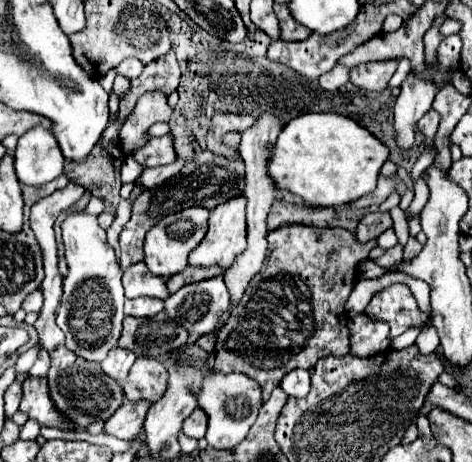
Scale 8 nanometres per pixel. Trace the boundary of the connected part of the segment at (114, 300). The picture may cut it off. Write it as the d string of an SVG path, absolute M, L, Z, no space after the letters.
M71 213L63 221L61 229L69 273L63 279L63 297L57 311L57 325L67 337L67 349L85 361L101 363L117 345L123 329L123 271L105 239L105 231L97 223L97 217L87 213Z

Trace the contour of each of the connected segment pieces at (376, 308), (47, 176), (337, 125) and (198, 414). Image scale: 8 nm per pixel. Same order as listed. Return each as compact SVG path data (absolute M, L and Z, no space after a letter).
M393 283L391 287L375 293L367 305L367 315L387 321L391 327L391 337L429 321L429 317L419 311L415 297L405 283Z
M33 127L19 137L15 149L15 173L23 185L43 185L63 173L65 157L51 131Z
M305 113L295 117L281 129L279 139L275 143L275 153L269 163L269 171L271 177L275 177L279 189L287 189L293 195L305 199L309 207L337 207L353 203L359 197L371 193L377 185L379 171L387 159L389 147L353 119L337 113Z
M195 409L189 419L183 423L183 429L181 429L187 437L193 437L193 439L201 439L205 437L205 431L207 431L207 413L203 413L203 409Z

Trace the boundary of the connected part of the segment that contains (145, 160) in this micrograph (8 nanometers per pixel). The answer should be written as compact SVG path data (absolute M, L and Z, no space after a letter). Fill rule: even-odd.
M163 135L155 137L147 143L147 147L141 147L135 151L135 161L141 163L143 167L157 167L157 165L167 165L177 159L175 155L175 145L173 145L173 135Z

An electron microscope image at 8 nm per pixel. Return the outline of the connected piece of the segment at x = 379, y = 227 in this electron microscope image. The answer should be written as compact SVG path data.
M371 211L367 213L357 229L355 229L355 235L359 241L369 241L369 239L377 239L385 229L393 227L393 221L387 221L387 211Z

